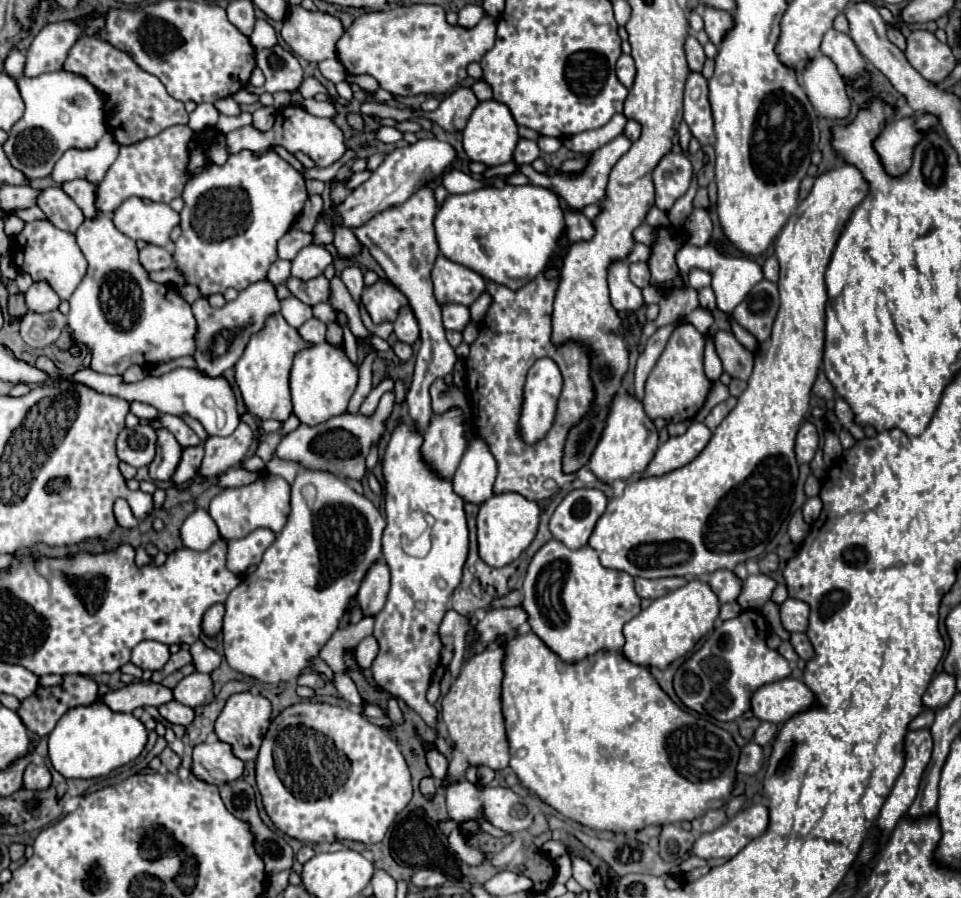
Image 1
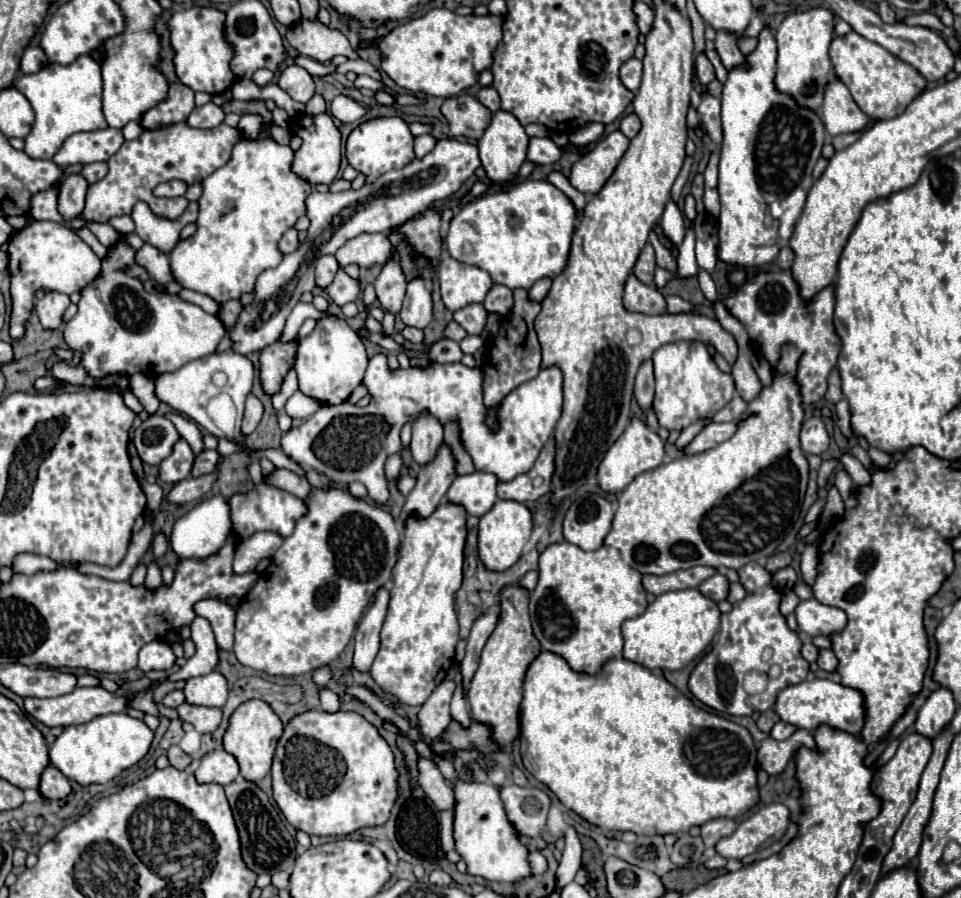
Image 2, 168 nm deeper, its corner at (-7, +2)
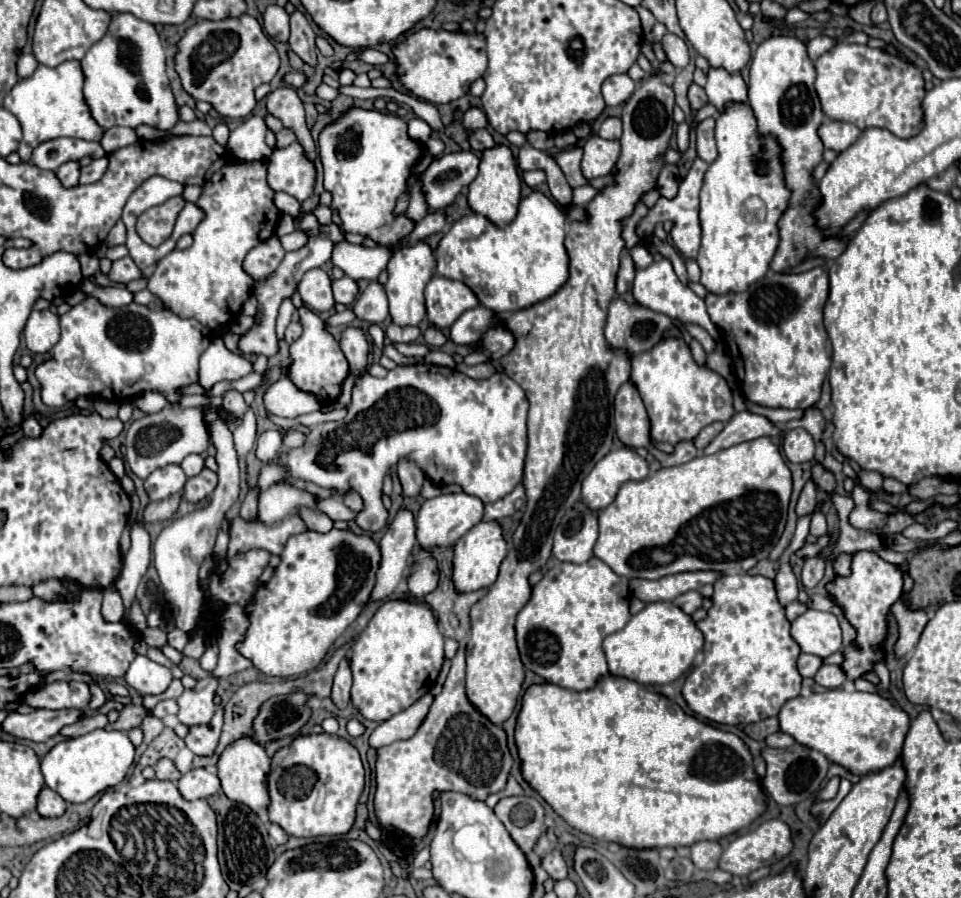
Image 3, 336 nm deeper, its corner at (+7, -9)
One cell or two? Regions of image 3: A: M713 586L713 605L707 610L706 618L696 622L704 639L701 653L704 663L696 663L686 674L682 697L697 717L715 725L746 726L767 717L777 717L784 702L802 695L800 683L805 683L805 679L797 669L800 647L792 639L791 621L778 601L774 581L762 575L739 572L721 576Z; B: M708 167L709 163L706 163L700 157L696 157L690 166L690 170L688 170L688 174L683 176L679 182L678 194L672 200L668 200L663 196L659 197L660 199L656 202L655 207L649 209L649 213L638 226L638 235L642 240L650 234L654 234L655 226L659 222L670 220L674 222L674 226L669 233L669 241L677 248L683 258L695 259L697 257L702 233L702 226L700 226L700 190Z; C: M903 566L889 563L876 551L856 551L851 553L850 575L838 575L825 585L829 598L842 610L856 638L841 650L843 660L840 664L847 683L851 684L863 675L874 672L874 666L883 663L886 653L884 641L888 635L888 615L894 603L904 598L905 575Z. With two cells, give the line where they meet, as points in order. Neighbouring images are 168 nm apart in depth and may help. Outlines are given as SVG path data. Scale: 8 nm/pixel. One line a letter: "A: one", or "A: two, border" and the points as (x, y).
A: one
B: one
C: one

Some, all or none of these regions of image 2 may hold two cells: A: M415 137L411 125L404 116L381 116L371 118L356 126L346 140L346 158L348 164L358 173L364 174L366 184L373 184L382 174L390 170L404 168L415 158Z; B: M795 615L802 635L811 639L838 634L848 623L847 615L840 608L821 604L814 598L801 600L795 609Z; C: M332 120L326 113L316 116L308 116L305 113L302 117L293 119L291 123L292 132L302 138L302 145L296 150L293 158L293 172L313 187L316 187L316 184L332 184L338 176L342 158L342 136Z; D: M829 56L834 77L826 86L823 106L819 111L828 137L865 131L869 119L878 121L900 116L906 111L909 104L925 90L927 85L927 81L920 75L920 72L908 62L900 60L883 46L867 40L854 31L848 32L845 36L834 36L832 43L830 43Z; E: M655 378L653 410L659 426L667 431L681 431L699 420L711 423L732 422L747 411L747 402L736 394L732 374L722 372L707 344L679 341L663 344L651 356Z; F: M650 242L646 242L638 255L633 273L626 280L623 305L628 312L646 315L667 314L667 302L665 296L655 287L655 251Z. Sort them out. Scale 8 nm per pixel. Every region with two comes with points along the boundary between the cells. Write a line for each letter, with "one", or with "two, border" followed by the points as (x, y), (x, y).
A: one
B: one
C: one
D: two, border (834, 77), (845, 86), (853, 101), (869, 118)
E: two, border (736, 394), (722, 407), (710, 420)
F: two, border (633, 272), (637, 279), (648, 285), (654, 285)

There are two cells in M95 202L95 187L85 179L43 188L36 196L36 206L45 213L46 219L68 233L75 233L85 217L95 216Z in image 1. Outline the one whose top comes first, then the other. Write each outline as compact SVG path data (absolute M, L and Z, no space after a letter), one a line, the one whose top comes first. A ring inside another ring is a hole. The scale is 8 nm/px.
M85 179L73 180L61 184L65 194L72 198L73 202L83 211L84 216L91 218L96 213L96 193L95 187Z
M61 184L40 190L36 206L45 213L47 220L64 232L75 233L85 221L83 211L65 194Z

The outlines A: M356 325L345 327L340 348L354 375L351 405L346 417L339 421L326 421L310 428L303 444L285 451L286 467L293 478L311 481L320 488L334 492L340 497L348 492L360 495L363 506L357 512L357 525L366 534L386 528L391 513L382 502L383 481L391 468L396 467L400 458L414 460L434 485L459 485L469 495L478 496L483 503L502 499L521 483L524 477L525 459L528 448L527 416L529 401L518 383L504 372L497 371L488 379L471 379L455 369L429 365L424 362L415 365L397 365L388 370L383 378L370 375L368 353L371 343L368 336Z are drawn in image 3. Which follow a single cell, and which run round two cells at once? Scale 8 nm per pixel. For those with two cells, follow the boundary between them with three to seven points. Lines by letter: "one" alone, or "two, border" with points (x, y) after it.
A: one

